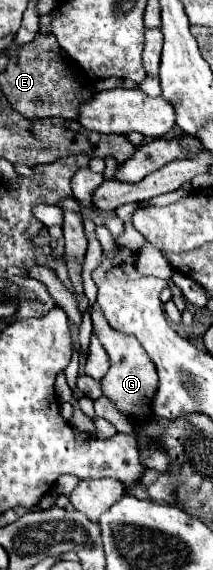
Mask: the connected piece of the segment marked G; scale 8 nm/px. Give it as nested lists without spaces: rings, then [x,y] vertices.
[[[97,303],[91,305],[91,321],[93,321],[93,331],[95,331],[97,339],[101,341],[103,349],[107,351],[109,363],[111,363],[107,375],[101,379],[103,397],[107,397],[123,415],[127,415],[135,427],[137,427],[137,423],[149,421],[153,417],[151,407],[153,407],[153,397],[157,391],[157,369],[155,369],[153,361],[149,359],[149,355],[145,353],[145,349],[133,335],[125,335],[125,333],[119,333],[109,327],[109,323]]]

